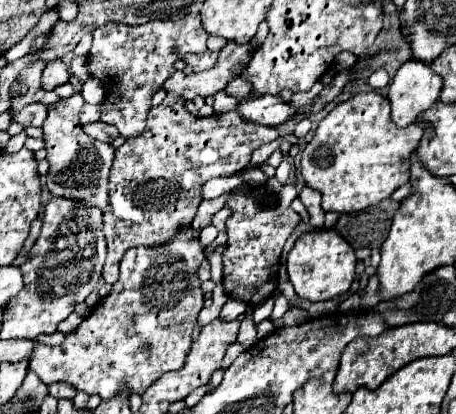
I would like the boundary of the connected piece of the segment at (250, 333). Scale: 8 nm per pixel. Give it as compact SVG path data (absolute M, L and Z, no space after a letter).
M248 314L246 320L242 320L236 340L242 342L242 344L246 344L248 348L256 342L256 326L254 326L254 322L252 322L252 314Z

